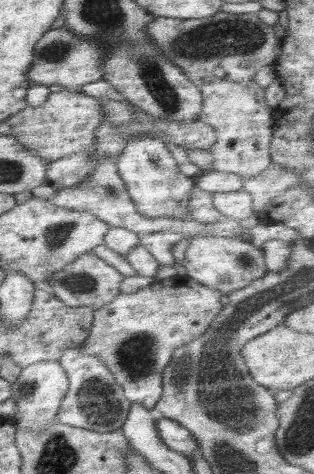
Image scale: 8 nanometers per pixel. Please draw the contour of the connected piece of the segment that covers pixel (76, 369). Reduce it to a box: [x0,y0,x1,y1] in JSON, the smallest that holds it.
[55,345,130,433]

